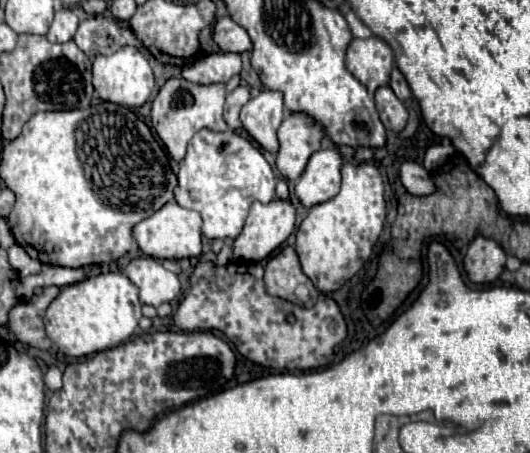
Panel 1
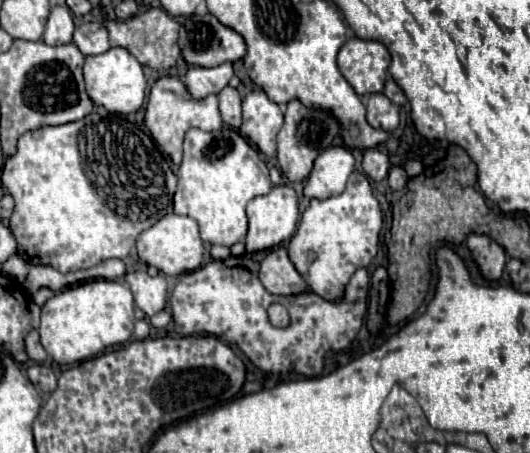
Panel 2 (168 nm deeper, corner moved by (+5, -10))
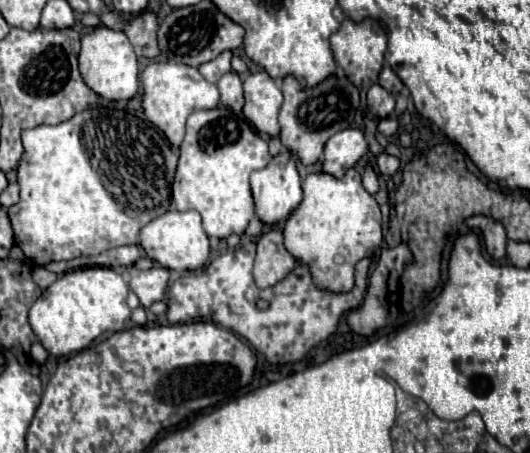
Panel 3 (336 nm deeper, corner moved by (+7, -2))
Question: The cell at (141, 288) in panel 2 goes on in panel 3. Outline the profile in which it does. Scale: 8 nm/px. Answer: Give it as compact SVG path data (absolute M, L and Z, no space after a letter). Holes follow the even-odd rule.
M136 266L128 268L130 274L130 290L138 296L144 308L150 308L154 302L164 298L168 284L168 270L162 266L154 266L150 270L138 270Z

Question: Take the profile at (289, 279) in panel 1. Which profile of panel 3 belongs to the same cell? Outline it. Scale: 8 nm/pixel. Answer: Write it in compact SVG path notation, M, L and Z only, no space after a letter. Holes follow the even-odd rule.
M264 232L258 240L258 254L254 264L254 280L258 288L270 288L282 282L294 268L296 260L282 244L282 232Z

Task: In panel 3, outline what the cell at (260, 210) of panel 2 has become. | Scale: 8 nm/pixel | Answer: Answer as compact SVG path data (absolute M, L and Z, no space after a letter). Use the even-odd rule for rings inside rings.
M290 152L278 154L270 160L270 164L264 170L256 170L250 176L250 188L252 188L252 198L256 206L256 214L262 224L276 224L280 220L286 220L296 206L302 202L302 188L300 188L300 176L296 170L296 156ZM276 162L276 164L274 164Z

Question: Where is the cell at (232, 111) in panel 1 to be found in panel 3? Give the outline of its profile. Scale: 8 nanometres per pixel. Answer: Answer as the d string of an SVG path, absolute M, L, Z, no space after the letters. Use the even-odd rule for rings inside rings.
M236 72L224 74L218 82L218 90L220 90L222 104L232 108L236 114L240 114L240 110L244 106L244 98L242 98L242 82L240 82L238 74Z

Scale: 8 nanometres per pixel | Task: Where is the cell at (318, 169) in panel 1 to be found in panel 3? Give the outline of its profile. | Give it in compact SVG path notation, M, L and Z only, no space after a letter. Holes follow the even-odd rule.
M342 130L336 132L324 146L322 172L334 178L342 178L348 168L352 168L368 150L368 142L362 130Z

